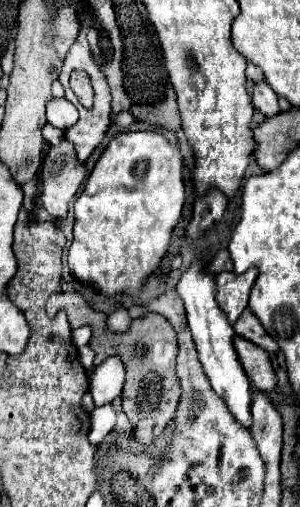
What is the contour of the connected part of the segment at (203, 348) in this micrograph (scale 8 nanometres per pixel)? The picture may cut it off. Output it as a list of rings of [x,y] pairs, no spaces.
[[[195,263],[193,267],[189,267],[187,271],[183,271],[181,281],[177,285],[177,291],[185,303],[185,311],[187,311],[187,321],[189,321],[189,329],[199,353],[199,361],[205,369],[205,375],[213,387],[213,391],[227,403],[231,415],[235,417],[235,421],[245,427],[247,431],[253,429],[253,415],[251,415],[251,383],[237,359],[237,351],[233,347],[233,337],[235,331],[229,325],[225,313],[221,311],[221,307],[215,301],[215,275],[205,271],[203,263]]]

